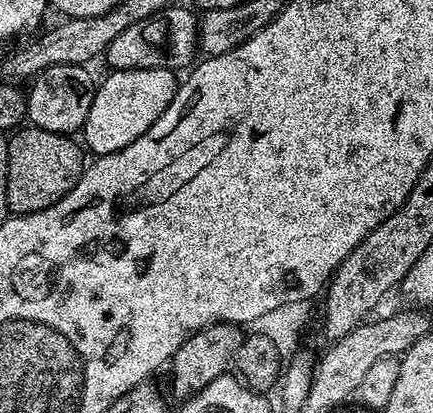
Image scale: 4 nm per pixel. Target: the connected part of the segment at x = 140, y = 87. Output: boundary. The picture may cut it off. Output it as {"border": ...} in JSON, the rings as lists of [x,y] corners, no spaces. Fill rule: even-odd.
{"border":[[[117,69],[108,74],[96,84],[93,107],[89,107],[89,116],[81,130],[82,144],[95,155],[116,153],[145,135],[161,119],[165,107],[173,103],[177,88],[176,74],[170,69]]]}

